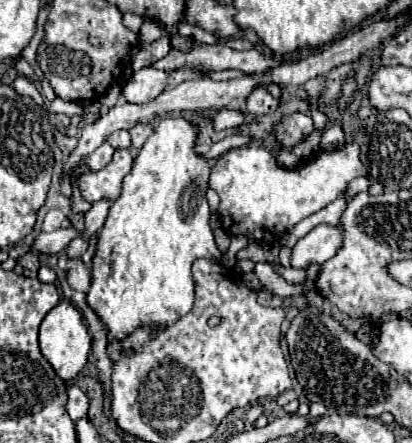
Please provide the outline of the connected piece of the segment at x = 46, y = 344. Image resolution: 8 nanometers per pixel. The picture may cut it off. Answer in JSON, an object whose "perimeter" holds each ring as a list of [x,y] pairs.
{"perimeter":[[[61,302],[43,318],[39,326],[39,348],[45,360],[53,366],[53,370],[57,372],[61,380],[69,382],[83,370],[83,366],[87,364],[89,350],[91,350],[91,336],[81,320],[81,314],[77,312],[73,304]]]}

